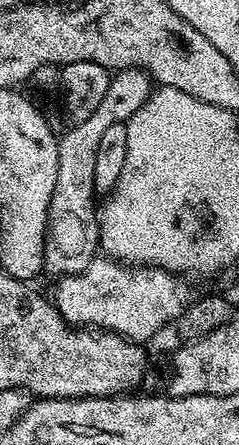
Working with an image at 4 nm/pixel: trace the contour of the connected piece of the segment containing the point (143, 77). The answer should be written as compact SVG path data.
M125 69L111 75L109 89L101 97L101 105L89 113L89 117L78 120L64 135L58 136L57 185L53 185L53 197L49 201L47 214L47 236L43 250L43 266L46 274L62 277L81 273L100 254L99 216L97 214L97 192L95 189L95 162L97 149L105 129L114 123L126 124L128 119L145 105L151 96L153 80L146 71Z

